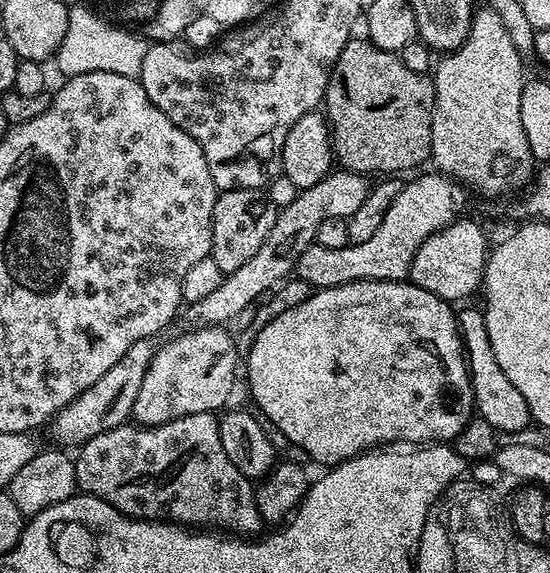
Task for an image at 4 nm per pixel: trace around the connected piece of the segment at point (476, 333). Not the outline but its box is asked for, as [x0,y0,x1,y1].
[457,307,532,432]

